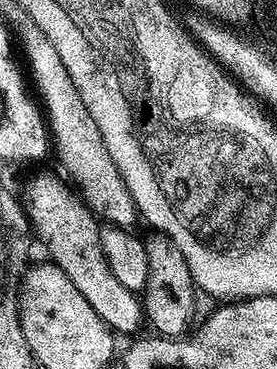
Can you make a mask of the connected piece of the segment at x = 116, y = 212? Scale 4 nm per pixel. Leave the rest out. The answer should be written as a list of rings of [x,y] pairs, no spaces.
[[[25,23],[21,33],[29,44],[28,72],[32,82],[34,79],[37,83],[35,91],[47,116],[51,145],[55,153],[57,149],[57,157],[61,160],[62,167],[77,180],[84,204],[88,205],[106,226],[124,231],[132,230],[132,225],[139,221],[135,199],[131,199],[131,191],[127,191],[127,183],[123,183],[103,143],[103,135],[99,135],[99,127],[95,127],[95,119],[91,119],[91,111],[83,107],[83,99],[79,99],[79,91],[75,83],[71,83],[71,75],[67,75],[67,67],[63,67],[59,59],[59,51],[55,51],[51,39],[43,35],[38,25]]]

